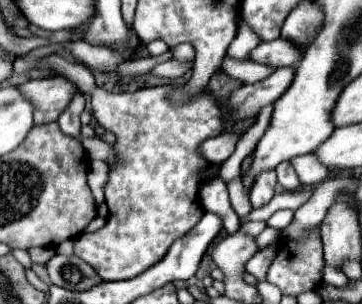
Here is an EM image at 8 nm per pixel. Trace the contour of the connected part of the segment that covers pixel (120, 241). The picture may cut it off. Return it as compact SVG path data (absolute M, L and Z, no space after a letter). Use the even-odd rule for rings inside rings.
M59 55L43 57L35 67L51 67L76 84L81 93L90 94L93 117L103 129L113 131L117 137L113 145L117 159L109 165L109 179L103 187L105 203L109 207L109 219L105 227L93 233L85 231L75 239L75 255L89 263L103 281L131 279L155 265L167 253L171 243L177 237L185 235L203 217L205 209L199 203L199 189L205 183L205 171L211 163L199 153L199 145L205 139L217 137L225 131L225 113L217 99L209 93L193 95L185 103L171 103L171 85L139 89L135 93L107 93L95 85L93 70L82 63L67 61Z

